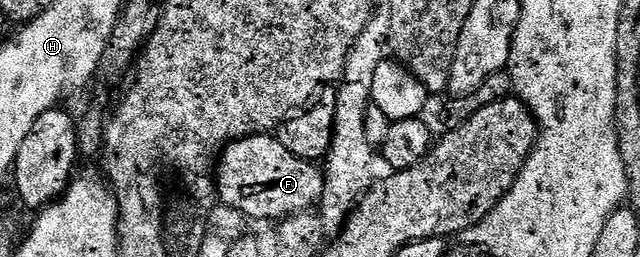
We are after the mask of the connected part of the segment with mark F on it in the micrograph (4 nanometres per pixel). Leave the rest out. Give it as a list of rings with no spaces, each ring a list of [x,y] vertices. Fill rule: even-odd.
[[[256,134],[227,143],[216,164],[214,182],[219,201],[250,220],[286,220],[301,215],[319,201],[324,190],[321,169],[296,157],[272,134]]]

